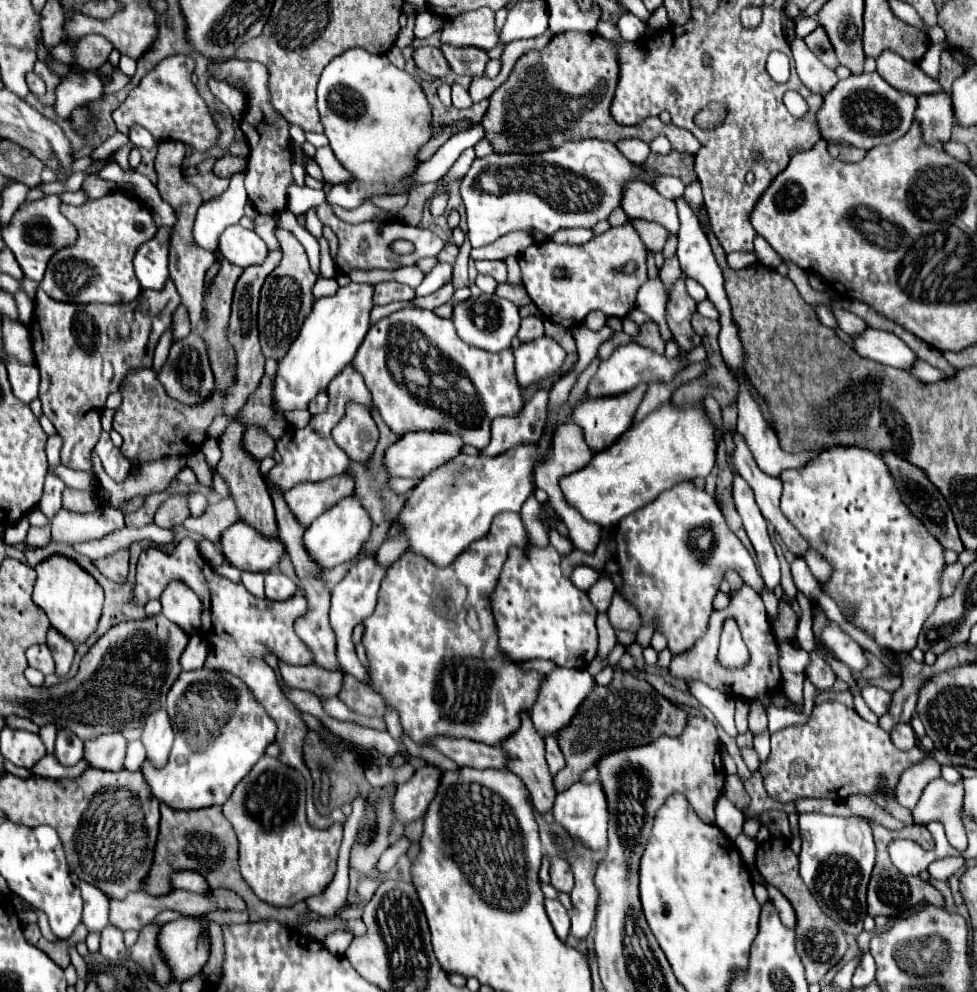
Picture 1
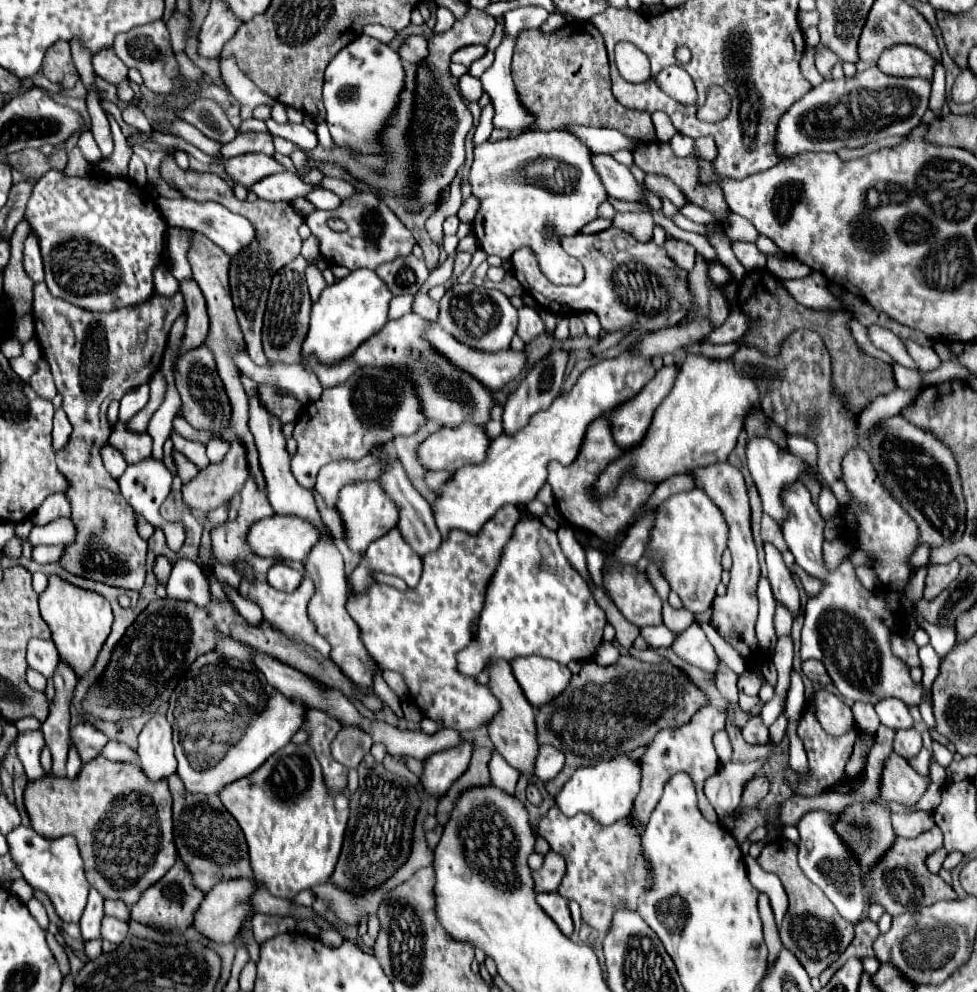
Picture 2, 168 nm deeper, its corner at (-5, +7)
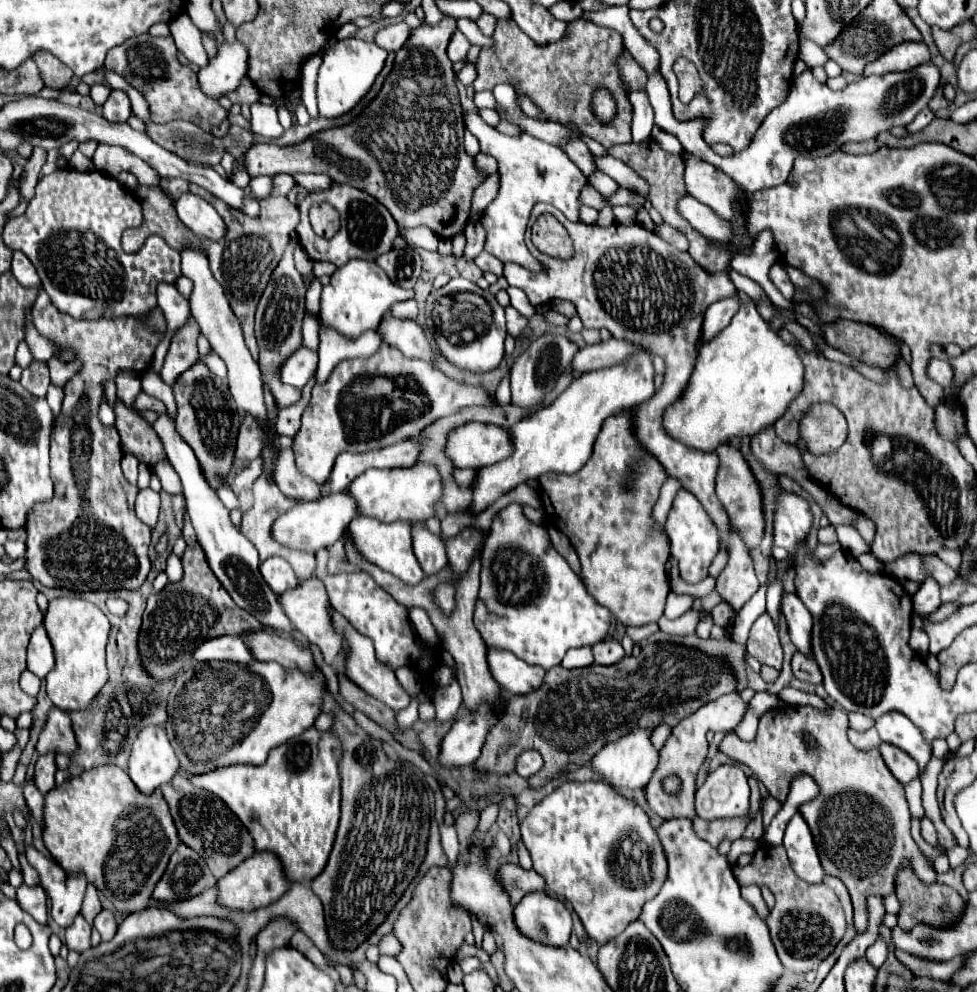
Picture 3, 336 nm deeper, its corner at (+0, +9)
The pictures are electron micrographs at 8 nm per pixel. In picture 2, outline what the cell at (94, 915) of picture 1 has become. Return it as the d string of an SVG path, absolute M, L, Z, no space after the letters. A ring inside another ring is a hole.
M95 889L89 891L89 901L87 907L81 915L79 927L81 927L81 937L83 941L91 941L91 939L101 939L101 919L103 919L103 895Z

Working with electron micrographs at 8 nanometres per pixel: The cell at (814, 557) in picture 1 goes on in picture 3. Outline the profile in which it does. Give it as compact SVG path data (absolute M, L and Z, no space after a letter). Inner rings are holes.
M860 555L858 561L868 573L882 573L882 569L884 569L884 563L878 563L876 557L872 557L872 555Z

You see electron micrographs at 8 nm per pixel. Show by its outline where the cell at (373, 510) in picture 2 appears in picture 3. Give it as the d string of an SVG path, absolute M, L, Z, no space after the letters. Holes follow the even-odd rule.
M414 465L408 469L368 469L346 489L356 501L356 515L374 517L382 523L424 521L434 515L432 505L440 501L442 483L432 465Z

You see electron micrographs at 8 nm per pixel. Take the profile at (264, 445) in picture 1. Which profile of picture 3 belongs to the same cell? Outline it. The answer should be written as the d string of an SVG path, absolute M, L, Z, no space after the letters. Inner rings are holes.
M286 251L278 267L274 269L270 283L258 303L256 311L256 339L260 347L260 367L262 367L262 381L268 383L276 405L278 407L288 407L300 399L300 389L294 389L290 385L284 385L278 377L278 369L282 367L282 361L290 357L300 345L302 345L302 317L304 317L304 281L300 273L294 267L292 253Z

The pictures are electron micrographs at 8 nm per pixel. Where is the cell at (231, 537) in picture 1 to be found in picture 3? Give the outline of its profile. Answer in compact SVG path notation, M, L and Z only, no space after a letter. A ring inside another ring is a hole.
M326 493L322 501L312 503L298 503L294 509L282 513L272 525L272 537L280 545L290 549L316 553L320 549L330 547L334 541L340 539L344 527L354 519L354 499L346 493Z

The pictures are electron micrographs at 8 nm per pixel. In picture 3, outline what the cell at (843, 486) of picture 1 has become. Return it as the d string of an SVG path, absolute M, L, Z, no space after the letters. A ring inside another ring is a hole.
M912 629L910 633L910 647L918 653L918 655L924 655L928 651L928 637L922 629Z

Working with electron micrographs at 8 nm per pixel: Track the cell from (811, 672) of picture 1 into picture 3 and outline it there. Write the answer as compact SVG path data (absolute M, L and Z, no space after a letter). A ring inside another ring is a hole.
M796 653L792 657L792 671L796 675L796 679L812 683L812 685L820 685L822 683L822 673L816 665L816 661L812 657L806 657L804 653Z

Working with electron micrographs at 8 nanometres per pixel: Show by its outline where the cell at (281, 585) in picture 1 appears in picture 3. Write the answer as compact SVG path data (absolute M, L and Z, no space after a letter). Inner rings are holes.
M270 557L264 563L260 563L260 573L276 595L298 585L294 569L282 557Z

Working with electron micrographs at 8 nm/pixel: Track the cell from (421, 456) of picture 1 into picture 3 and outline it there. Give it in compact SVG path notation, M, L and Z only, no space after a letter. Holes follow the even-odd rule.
M464 423L448 433L444 453L458 469L480 469L506 459L512 445L506 427Z

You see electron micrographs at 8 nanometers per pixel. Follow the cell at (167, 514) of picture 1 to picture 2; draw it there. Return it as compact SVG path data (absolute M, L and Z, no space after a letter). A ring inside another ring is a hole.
M237 437L231 441L231 449L227 451L225 459L219 465L209 465L203 471L199 471L199 475L183 485L183 501L189 509L201 509L205 513L217 509L219 505L231 501L245 485L245 481L249 479L249 461L247 461L247 449L245 443Z

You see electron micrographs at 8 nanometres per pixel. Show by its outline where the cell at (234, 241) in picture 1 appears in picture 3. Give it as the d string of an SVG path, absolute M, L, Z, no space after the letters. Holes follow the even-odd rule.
M184 193L174 203L174 207L176 207L176 213L178 213L180 221L190 231L194 231L198 237L206 237L210 241L218 241L218 239L224 237L224 233L226 233L224 219L202 197L192 195L192 193Z

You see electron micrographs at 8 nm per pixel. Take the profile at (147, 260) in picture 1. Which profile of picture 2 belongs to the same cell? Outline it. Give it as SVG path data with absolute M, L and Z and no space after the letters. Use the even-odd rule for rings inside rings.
M165 263L155 269L155 291L163 297L173 297L179 291L179 283L175 283L175 277L167 271Z

